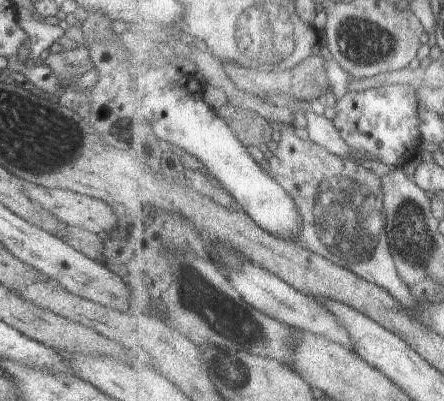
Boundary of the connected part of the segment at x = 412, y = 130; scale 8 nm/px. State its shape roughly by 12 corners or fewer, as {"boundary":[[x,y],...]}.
{"boundary":[[412,84],[349,90],[335,124],[356,151],[426,155]]}

